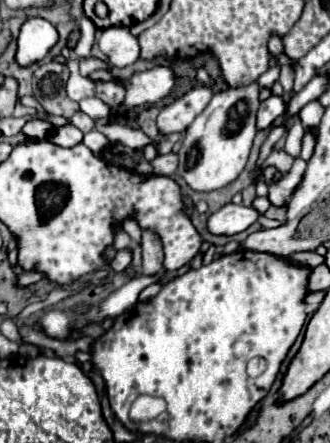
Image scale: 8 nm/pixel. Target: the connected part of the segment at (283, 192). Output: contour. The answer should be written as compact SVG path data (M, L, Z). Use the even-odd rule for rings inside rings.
M297 157L291 171L287 175L283 175L283 179L279 179L277 183L273 183L269 187L269 201L273 205L285 205L287 199L291 197L291 191L295 191L295 187L299 185L299 179L303 179L303 171L305 171L307 163Z

